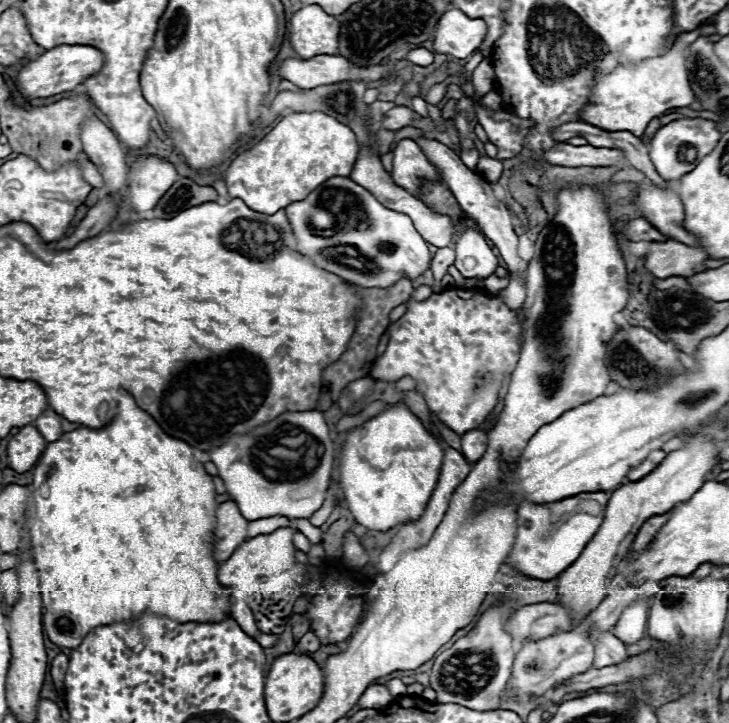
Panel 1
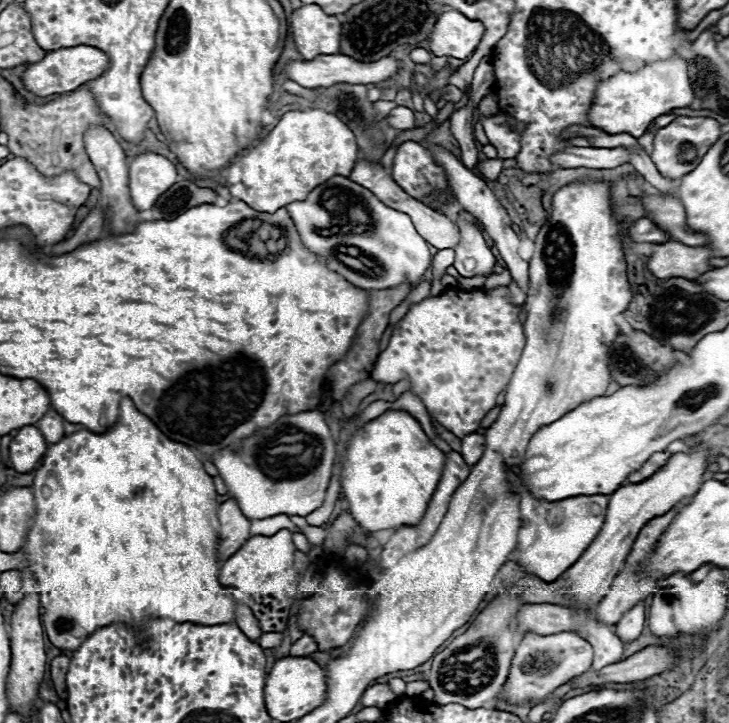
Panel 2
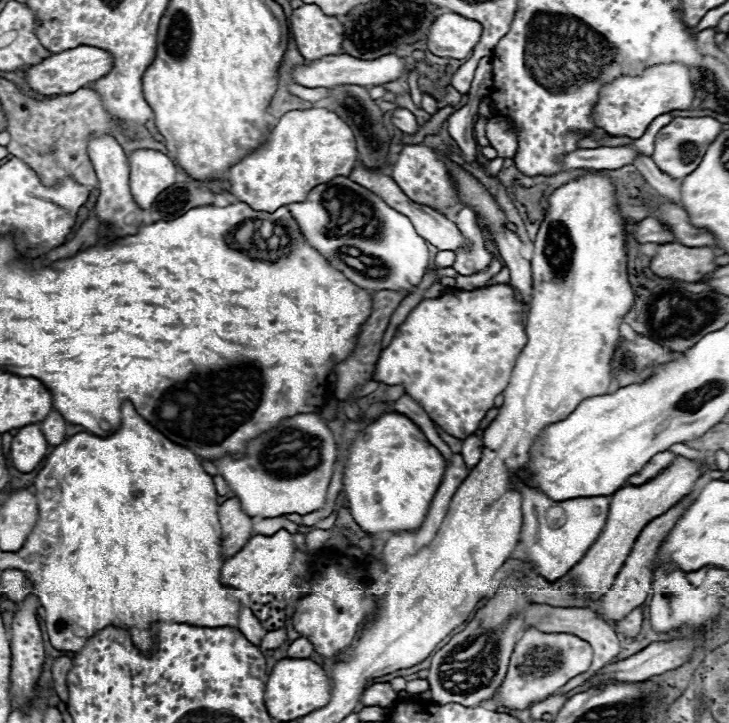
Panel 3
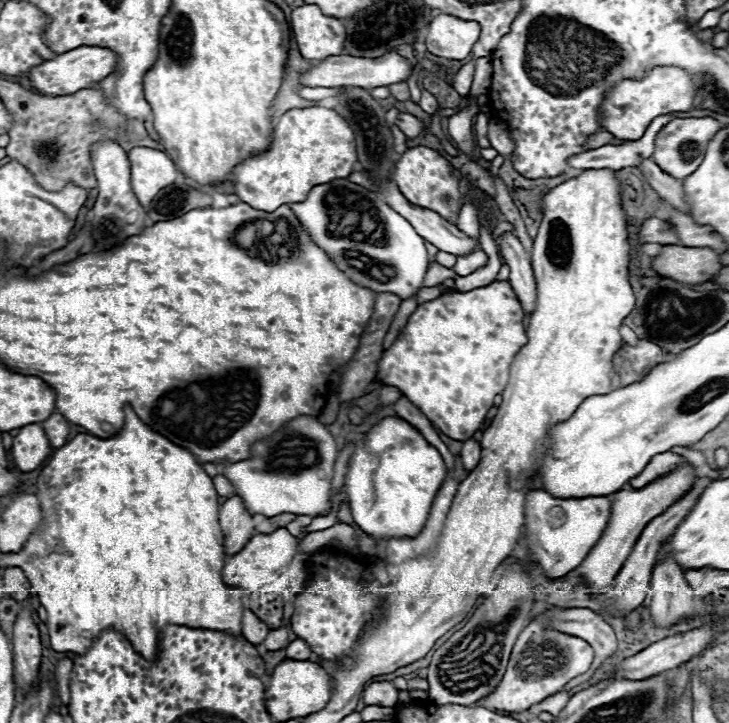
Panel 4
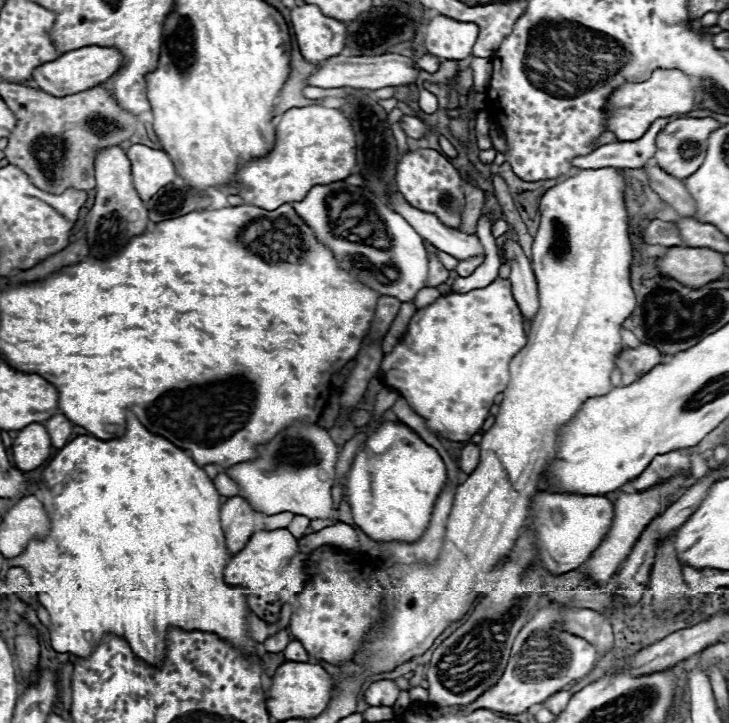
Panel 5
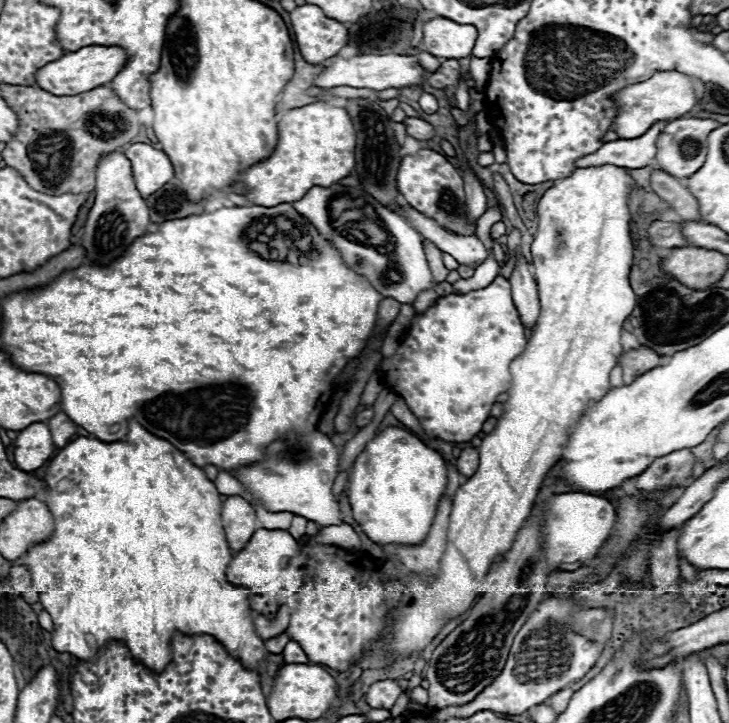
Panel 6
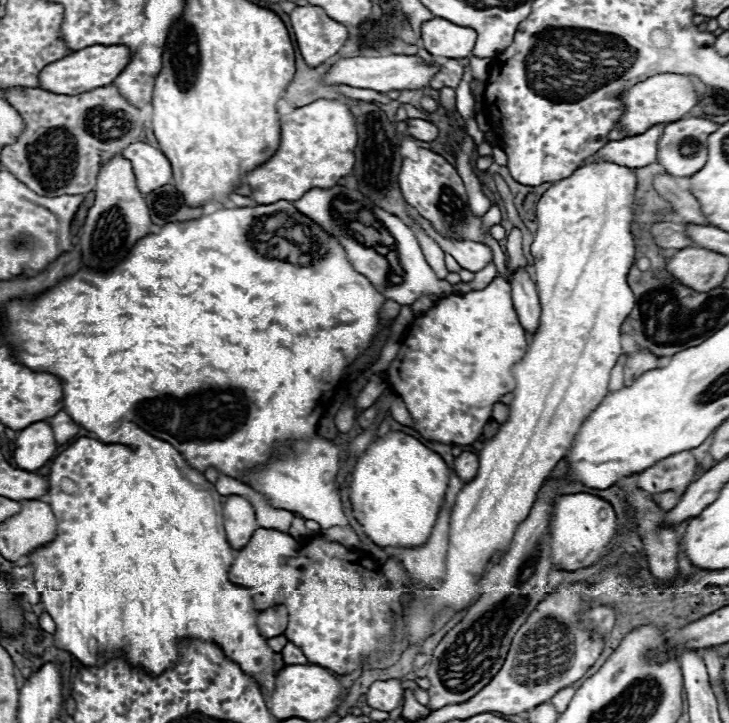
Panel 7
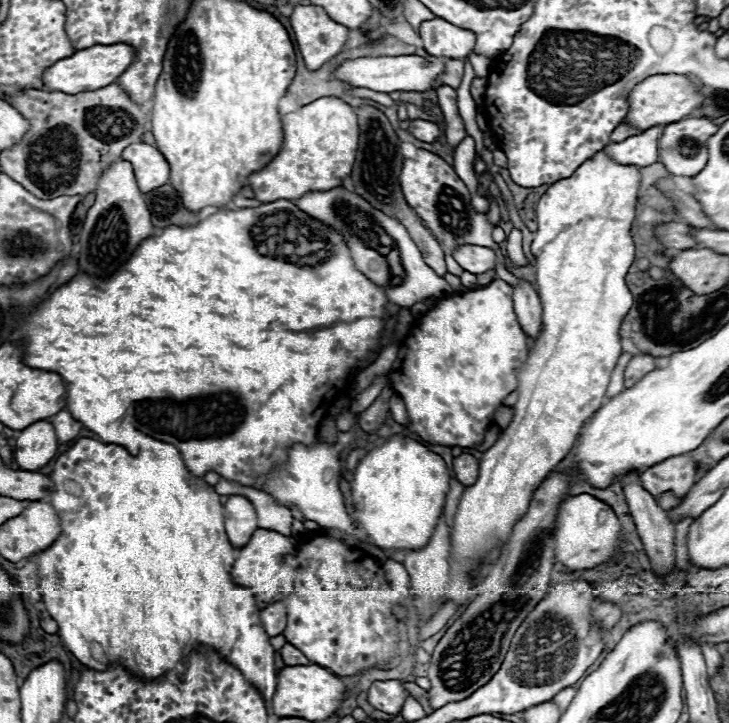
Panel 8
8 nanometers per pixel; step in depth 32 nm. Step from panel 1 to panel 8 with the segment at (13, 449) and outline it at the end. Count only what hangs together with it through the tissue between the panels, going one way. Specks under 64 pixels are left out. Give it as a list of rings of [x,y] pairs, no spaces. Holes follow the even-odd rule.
[[[34,422],[26,430],[20,432],[16,440],[16,464],[22,470],[38,470],[46,466],[58,450],[58,440],[56,432],[50,422]]]

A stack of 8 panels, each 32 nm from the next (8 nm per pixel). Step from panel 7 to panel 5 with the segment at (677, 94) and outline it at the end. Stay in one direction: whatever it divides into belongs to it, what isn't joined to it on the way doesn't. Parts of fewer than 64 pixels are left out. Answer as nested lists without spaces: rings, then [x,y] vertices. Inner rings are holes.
[[[656,68],[648,80],[644,82],[624,82],[618,86],[606,102],[608,122],[606,128],[616,134],[618,140],[638,140],[646,132],[646,128],[662,116],[686,114],[694,106],[694,88],[690,84],[690,76],[680,72],[678,68]]]

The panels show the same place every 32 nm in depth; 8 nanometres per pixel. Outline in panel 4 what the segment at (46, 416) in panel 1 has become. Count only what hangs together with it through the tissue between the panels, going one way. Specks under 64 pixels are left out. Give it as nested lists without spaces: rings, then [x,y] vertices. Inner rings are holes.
[[[58,412],[50,414],[42,422],[42,428],[44,428],[44,432],[46,432],[46,436],[54,448],[60,448],[68,438],[68,420]]]

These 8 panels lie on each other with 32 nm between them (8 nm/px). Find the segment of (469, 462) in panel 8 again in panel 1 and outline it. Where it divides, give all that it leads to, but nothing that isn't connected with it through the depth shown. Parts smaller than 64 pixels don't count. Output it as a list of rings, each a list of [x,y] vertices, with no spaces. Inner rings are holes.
[[[474,428],[462,436],[462,454],[468,462],[476,462],[486,452],[486,430]]]

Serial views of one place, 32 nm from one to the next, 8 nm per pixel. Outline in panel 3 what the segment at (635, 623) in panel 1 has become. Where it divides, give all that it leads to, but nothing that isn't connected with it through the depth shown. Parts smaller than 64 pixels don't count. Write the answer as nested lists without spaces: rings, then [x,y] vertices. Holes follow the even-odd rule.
[[[638,606],[638,608],[634,608],[630,614],[626,614],[626,616],[620,620],[620,624],[618,624],[620,634],[622,634],[624,638],[634,638],[634,636],[640,632],[640,628],[642,628],[642,620],[644,620],[644,616],[642,616],[642,606]]]

